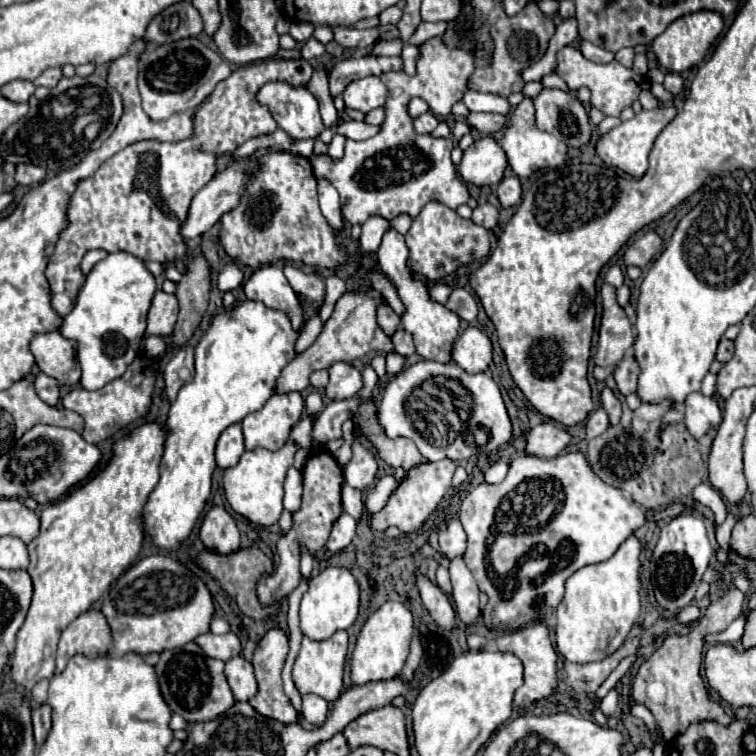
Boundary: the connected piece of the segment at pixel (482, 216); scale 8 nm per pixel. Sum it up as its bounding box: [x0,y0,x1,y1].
[472,204,498,228]

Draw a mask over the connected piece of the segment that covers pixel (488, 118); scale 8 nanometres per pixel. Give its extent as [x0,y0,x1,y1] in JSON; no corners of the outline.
[466,112,506,134]

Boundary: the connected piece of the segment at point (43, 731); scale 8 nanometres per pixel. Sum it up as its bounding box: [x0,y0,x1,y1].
[32,704,52,746]

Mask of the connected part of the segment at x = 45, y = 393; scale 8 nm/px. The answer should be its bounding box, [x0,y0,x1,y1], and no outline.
[34,374,60,406]

